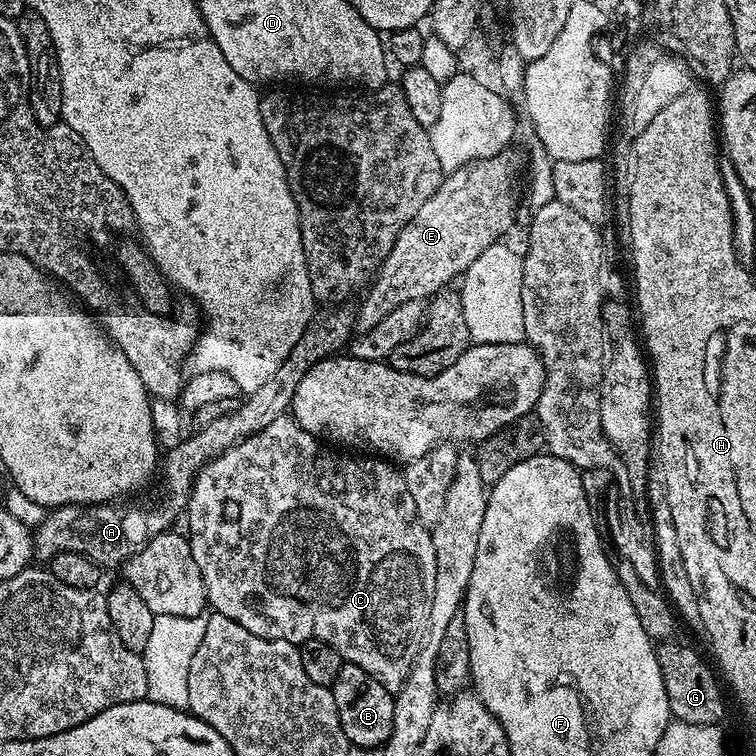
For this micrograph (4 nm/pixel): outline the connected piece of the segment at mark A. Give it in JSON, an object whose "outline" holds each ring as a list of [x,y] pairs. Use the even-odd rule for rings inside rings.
{"outline":[[[113,502],[110,504],[67,504],[61,508],[53,508],[48,516],[32,532],[32,554],[37,561],[51,562],[54,557],[63,552],[82,554],[82,558],[90,558],[105,569],[123,565],[144,543],[144,516],[140,516],[140,506],[128,505],[128,502]]]}

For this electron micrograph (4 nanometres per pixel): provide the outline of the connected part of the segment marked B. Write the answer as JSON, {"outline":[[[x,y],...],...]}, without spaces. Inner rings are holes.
{"outline":[[[344,662],[331,686],[334,706],[338,706],[338,718],[342,722],[342,734],[346,734],[353,748],[383,749],[394,730],[394,706],[396,697],[378,678],[366,674],[360,666]]]}

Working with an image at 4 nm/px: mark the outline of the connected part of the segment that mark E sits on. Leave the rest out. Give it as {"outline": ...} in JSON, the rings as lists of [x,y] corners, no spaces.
{"outline":[[[501,154],[488,159],[476,160],[464,165],[456,172],[445,175],[438,190],[422,202],[422,210],[406,222],[406,226],[396,235],[392,249],[379,265],[380,273],[372,284],[372,289],[364,296],[360,308],[355,309],[357,333],[374,330],[390,310],[398,310],[406,302],[423,301],[433,294],[447,289],[452,279],[463,277],[472,265],[491,244],[497,243],[512,228],[512,219],[516,216],[516,200],[512,197],[512,164],[507,155]]]}

